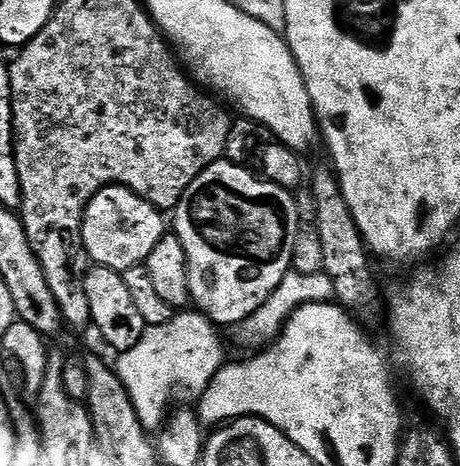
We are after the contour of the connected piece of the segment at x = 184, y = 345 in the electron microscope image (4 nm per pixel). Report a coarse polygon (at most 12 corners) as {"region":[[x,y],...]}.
{"region":[[205,314],[147,326],[116,370],[140,413],[224,366]]}

